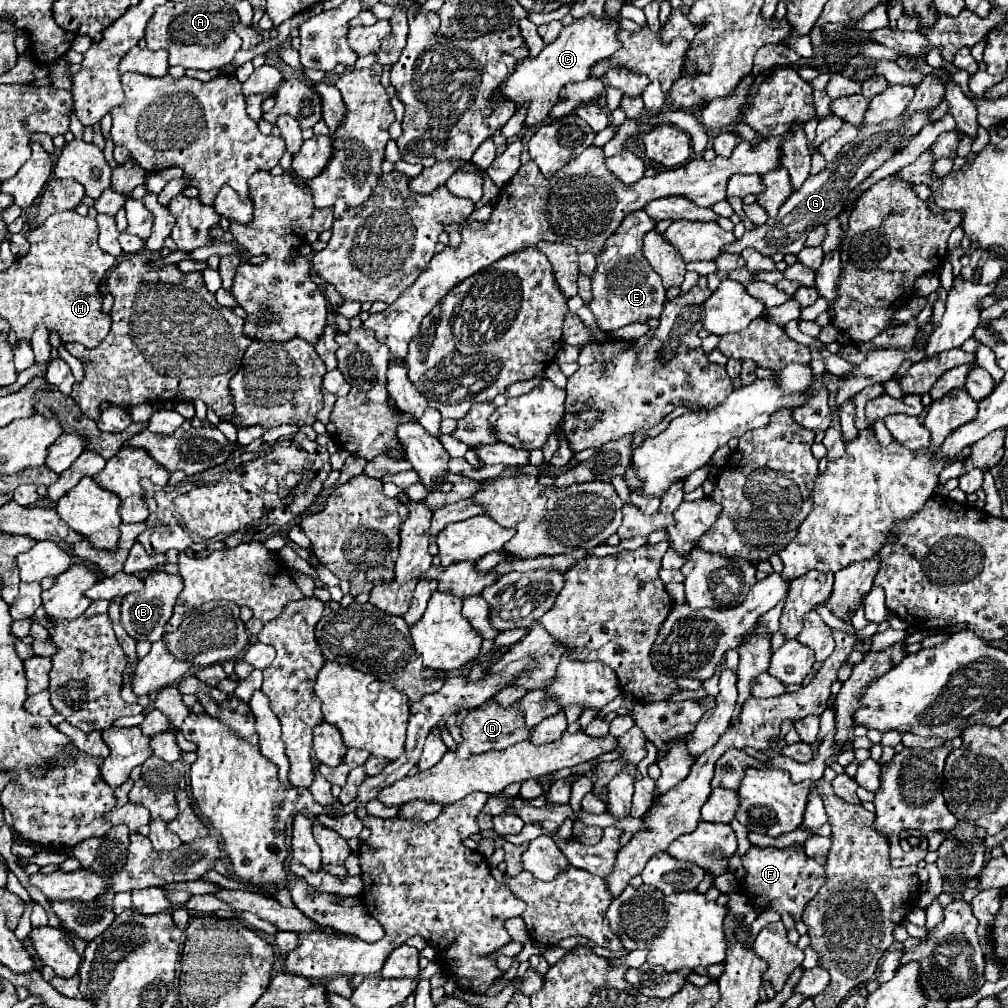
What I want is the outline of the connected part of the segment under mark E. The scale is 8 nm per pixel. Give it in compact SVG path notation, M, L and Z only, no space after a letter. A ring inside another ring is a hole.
M645 210L629 214L621 222L617 232L609 238L609 244L605 244L605 252L597 258L597 268L591 278L593 302L589 304L589 308L603 332L613 332L633 322L645 322L647 318L659 318L661 314L665 288L661 286L661 278L657 276L657 272L653 272L653 268L649 268L641 252L643 236L653 228L655 220Z

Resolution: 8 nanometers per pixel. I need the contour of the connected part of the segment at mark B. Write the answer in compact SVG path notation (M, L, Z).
M151 572L145 578L145 586L139 592L131 592L121 600L121 626L125 628L125 632L139 640L147 640L147 642L157 642L163 636L163 626L165 622L171 618L175 600L181 592L183 584L179 576L167 574L167 572Z

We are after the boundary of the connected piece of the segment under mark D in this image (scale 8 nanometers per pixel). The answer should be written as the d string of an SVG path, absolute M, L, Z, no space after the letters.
M485 702L483 706L471 710L469 716L465 718L465 722L461 724L461 732L463 732L465 740L463 740L463 744L457 746L457 756L469 756L469 754L487 752L487 750L503 750L511 744L527 740L527 736L529 736L529 730L523 724L517 704L503 708L497 702Z

